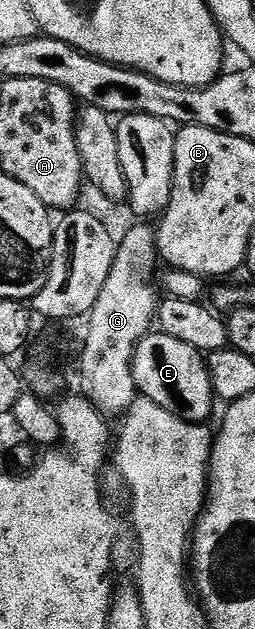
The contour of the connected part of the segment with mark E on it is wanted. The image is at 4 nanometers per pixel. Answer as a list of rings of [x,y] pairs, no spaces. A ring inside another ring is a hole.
[[[151,332],[141,338],[134,347],[132,376],[141,397],[152,400],[185,422],[205,423],[216,405],[212,380],[202,351],[167,334]]]

